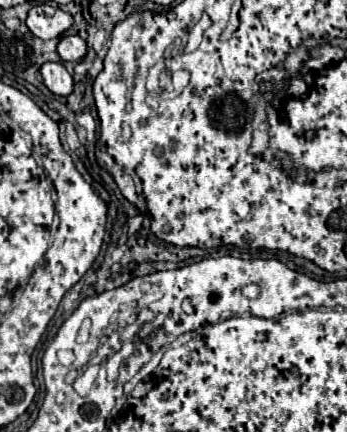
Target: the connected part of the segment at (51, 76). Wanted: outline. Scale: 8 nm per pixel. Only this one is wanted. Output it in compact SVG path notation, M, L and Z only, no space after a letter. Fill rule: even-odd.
M43 63L41 65L43 83L55 95L69 95L73 91L73 79L63 67L63 63Z

